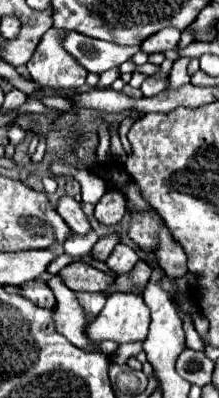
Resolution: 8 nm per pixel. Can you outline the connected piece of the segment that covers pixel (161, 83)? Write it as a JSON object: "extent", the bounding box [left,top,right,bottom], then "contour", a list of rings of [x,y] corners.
{"extent":[141,60,173,96],"contour":[[[165,60],[165,62],[161,64],[161,70],[159,70],[157,74],[149,76],[149,78],[141,84],[143,96],[155,96],[155,94],[159,94],[159,92],[165,90],[165,82],[167,82],[167,76],[169,76],[171,66],[173,66],[173,62],[171,62],[171,60]]]}

